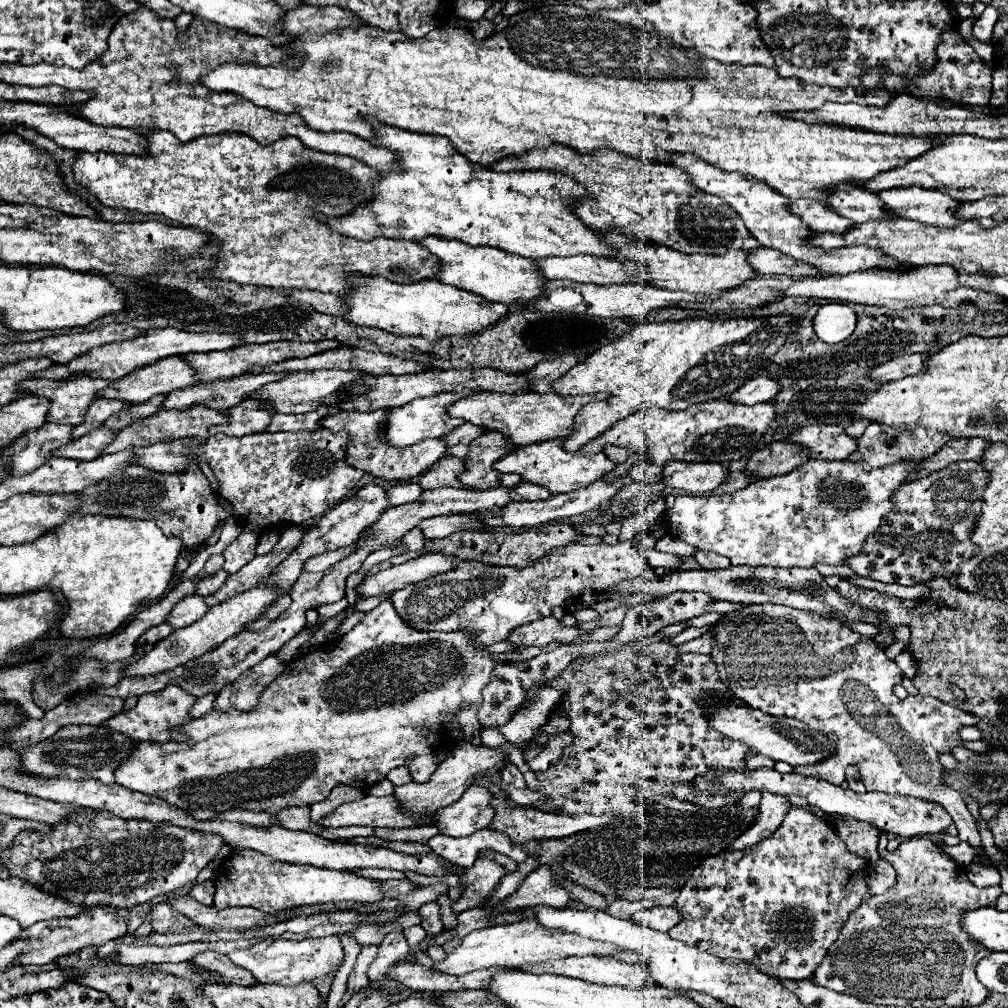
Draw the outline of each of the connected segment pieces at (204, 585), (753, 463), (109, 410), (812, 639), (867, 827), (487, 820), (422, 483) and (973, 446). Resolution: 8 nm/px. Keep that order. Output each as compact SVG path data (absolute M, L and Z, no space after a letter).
M218 570L216 574L206 576L204 580L200 580L196 584L196 594L200 594L200 596L212 596L214 592L218 592L222 588L222 584L228 580L228 576L230 574L226 570Z
M774 440L750 456L746 470L754 476L766 478L788 474L804 462L808 462L808 456L800 452L798 444L788 444L788 440Z
M98 398L96 404L92 404L88 408L88 414L84 418L84 422L80 426L74 428L74 438L80 438L88 432L92 432L94 428L98 428L100 424L104 424L110 416L114 416L116 412L122 412L124 408L128 408L128 402L122 400L108 400L108 398Z
M778 604L744 606L742 610L722 614L722 618L710 626L708 634L712 638L710 660L716 664L716 672L724 686L738 700L766 714L796 718L812 730L836 734L838 744L844 744L844 766L856 766L860 770L860 778L868 792L904 794L940 802L954 818L959 839L972 846L982 844L974 817L960 792L944 782L944 766L940 764L940 754L950 754L956 746L962 746L958 732L962 726L976 726L976 716L931 696L918 695L909 700L896 698L892 688L902 682L903 676L897 664L887 658L885 649L872 638L864 638L848 626L836 626L836 620L818 614Z
M844 818L844 822L834 824L838 836L848 844L850 852L856 852L860 856L864 856L870 862L876 862L880 856L876 852L878 848L878 836L880 830L868 822L858 822L858 820L850 820Z
M472 784L460 800L444 806L436 814L436 826L446 836L470 836L476 830L490 828L494 820L492 792L480 784Z
M444 456L440 462L436 462L432 468L428 468L424 474L418 476L418 486L422 490L432 490L432 488L464 488L460 484L458 474L464 472L464 458L456 456Z
M954 438L940 452L924 460L924 468L918 476L928 476L934 470L942 470L952 462L960 460L980 460L988 448L988 440L980 438Z

